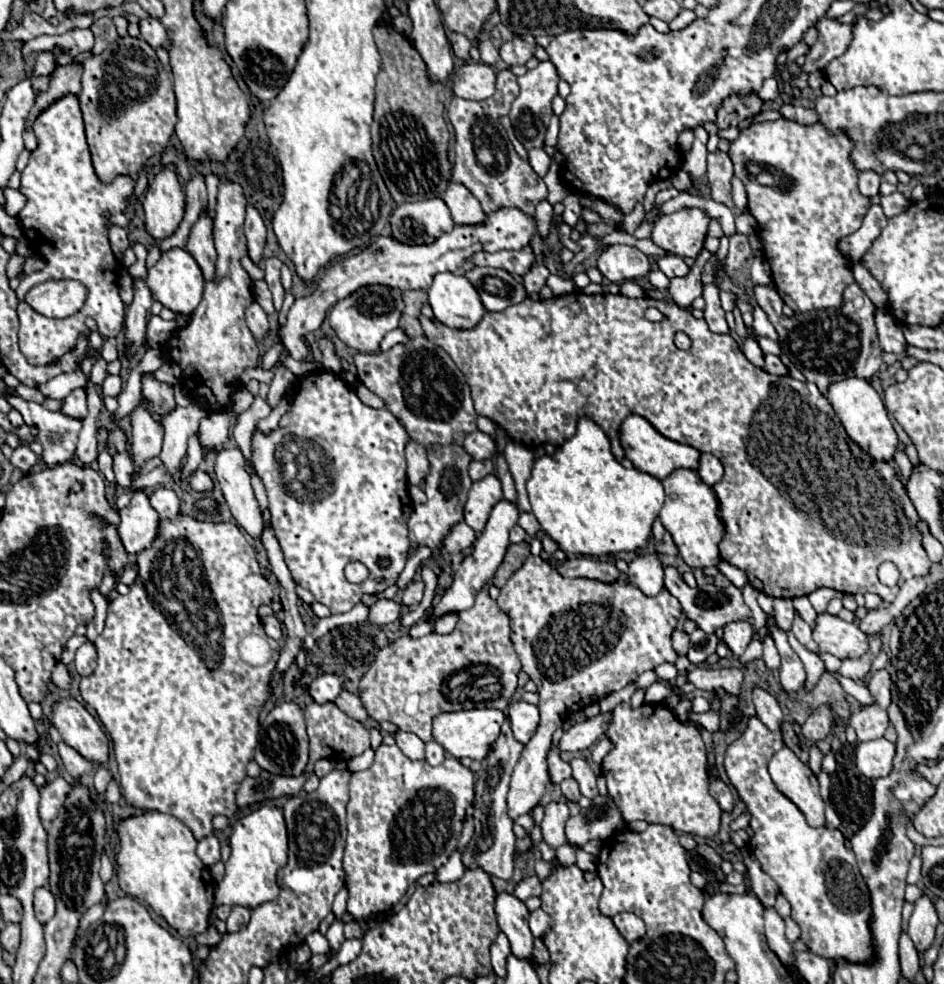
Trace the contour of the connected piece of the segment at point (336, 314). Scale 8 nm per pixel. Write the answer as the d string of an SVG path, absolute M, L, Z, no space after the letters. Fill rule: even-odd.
M364 286L354 294L350 294L348 298L334 304L334 308L330 310L330 324L336 336L346 346L364 354L372 354L372 352L378 352L378 344L386 336L386 332L398 326L402 308L404 308L404 302L398 290L386 288L386 286Z

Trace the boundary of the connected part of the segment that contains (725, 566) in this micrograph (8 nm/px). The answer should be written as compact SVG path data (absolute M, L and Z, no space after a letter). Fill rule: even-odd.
M722 560L722 562L718 562L718 570L736 586L736 588L744 588L746 584L748 584L748 576L746 576L746 572L744 570L740 570L740 568L736 568L736 566L732 566L732 564L728 564L726 560Z

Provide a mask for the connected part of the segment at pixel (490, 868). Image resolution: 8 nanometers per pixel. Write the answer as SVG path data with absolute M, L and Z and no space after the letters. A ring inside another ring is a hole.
M508 718L502 724L502 734L492 746L492 752L488 754L484 762L484 772L478 772L478 782L476 782L476 798L474 798L474 824L476 832L472 836L472 842L466 846L462 854L462 864L466 870L484 870L488 876L496 878L512 878L514 870L514 848L516 848L516 838L512 832L512 820L508 818L506 812L506 794L508 794L508 784L512 770L522 754L524 746L516 742Z

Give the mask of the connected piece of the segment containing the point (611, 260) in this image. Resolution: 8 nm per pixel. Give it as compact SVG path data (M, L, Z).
M606 246L598 258L598 270L610 282L622 284L624 280L644 278L650 272L648 258L634 246Z

